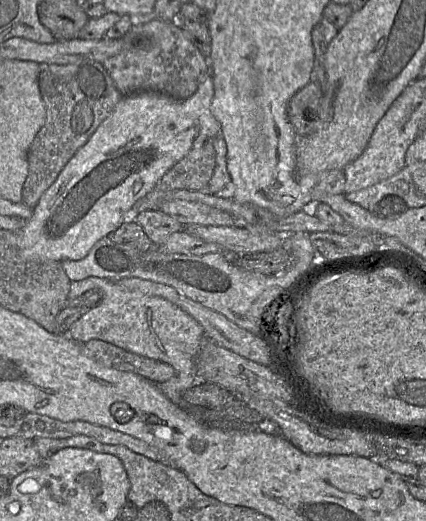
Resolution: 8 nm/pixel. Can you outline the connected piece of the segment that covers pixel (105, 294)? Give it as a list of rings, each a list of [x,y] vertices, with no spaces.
[[[87,277],[71,281],[68,298],[76,299],[90,289],[100,289],[102,301],[72,324],[68,336],[79,344],[94,339],[105,341],[131,353],[171,365],[175,375],[156,385],[175,405],[188,410],[182,393],[198,381],[195,358],[206,339],[202,326],[170,301],[135,293],[110,279]]]

